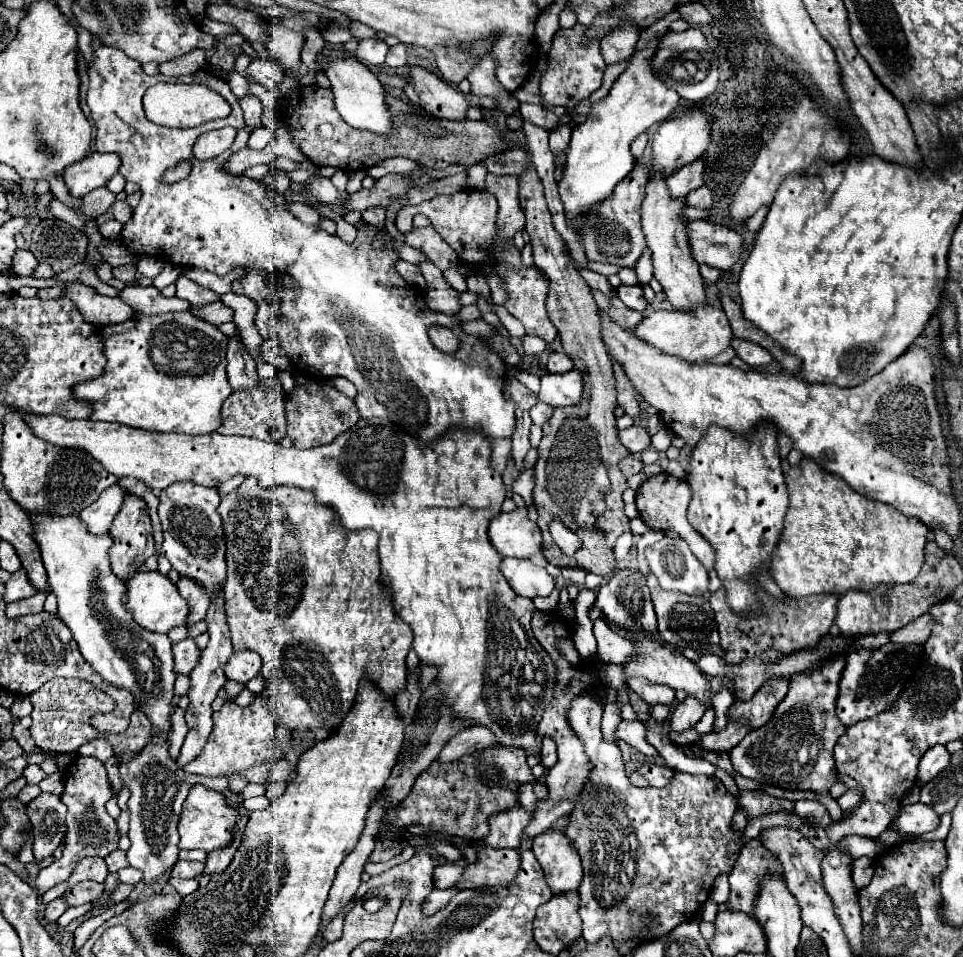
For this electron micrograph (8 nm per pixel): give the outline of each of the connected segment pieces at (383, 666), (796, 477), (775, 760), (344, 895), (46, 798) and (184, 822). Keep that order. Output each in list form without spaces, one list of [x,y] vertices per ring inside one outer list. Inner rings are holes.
[[[245,479],[241,487],[221,499],[219,505],[219,515],[223,519],[223,531],[225,531],[225,541],[227,541],[227,577],[225,577],[225,609],[227,609],[227,627],[231,631],[233,639],[233,651],[241,649],[251,649],[261,655],[261,673],[267,681],[265,689],[261,695],[255,697],[255,701],[247,707],[239,707],[235,703],[225,703],[221,711],[213,713],[213,731],[209,735],[207,747],[199,759],[191,761],[187,767],[183,767],[187,773],[197,773],[197,775],[225,775],[229,777],[233,771],[243,771],[249,769],[257,763],[269,761],[269,759],[283,759],[285,753],[301,745],[305,749],[313,747],[319,741],[329,739],[335,735],[335,719],[345,719],[347,713],[351,711],[355,697],[357,697],[357,685],[365,677],[369,679],[387,699],[395,699],[407,685],[407,667],[405,659],[411,649],[411,629],[407,623],[403,623],[391,605],[391,597],[385,589],[379,587],[379,557],[377,557],[377,535],[375,531],[347,531],[339,527],[339,521],[335,519],[335,513],[329,511],[329,507],[321,507],[315,503],[315,497],[311,497],[309,491],[299,491],[297,487],[271,487],[269,491],[263,491],[257,485],[257,479]],[[275,709],[307,709],[307,723],[289,723],[281,725],[279,723],[279,713]]]
[[[803,459],[785,477],[789,489],[789,511],[785,515],[783,539],[773,559],[773,579],[781,591],[793,599],[813,593],[845,595],[847,591],[871,593],[879,585],[897,585],[913,581],[925,563],[925,543],[929,527],[919,519],[903,517],[891,505],[875,503],[855,493],[841,477],[823,471],[813,459]]]
[[[845,657],[827,661],[823,669],[805,675],[799,673],[789,681],[789,693],[777,705],[771,723],[751,731],[739,745],[731,749],[733,769],[743,777],[773,777],[773,775],[803,775],[797,789],[829,793],[829,787],[837,781],[833,747],[843,735],[845,727],[831,715],[835,711],[837,683],[845,667]]]
[[[381,797],[375,799],[375,807],[371,807],[371,815],[367,817],[367,827],[355,847],[355,851],[351,855],[347,855],[347,859],[341,863],[339,871],[337,871],[337,877],[335,877],[335,883],[331,887],[331,895],[327,899],[327,907],[323,909],[323,923],[321,923],[321,929],[319,929],[319,935],[315,939],[321,941],[323,937],[323,925],[335,917],[339,913],[339,909],[349,901],[353,899],[359,883],[361,883],[361,873],[363,873],[363,865],[367,863],[371,851],[375,849],[375,827],[379,827],[379,811],[383,811],[383,801]]]
[[[41,793],[27,803],[27,815],[33,825],[33,855],[37,861],[51,857],[65,837],[65,813],[63,801],[55,793]]]
[[[193,787],[189,797],[183,803],[183,813],[179,819],[179,849],[201,849],[201,851],[217,851],[225,849],[233,843],[235,829],[239,823],[239,813],[225,803],[225,797],[207,787]]]

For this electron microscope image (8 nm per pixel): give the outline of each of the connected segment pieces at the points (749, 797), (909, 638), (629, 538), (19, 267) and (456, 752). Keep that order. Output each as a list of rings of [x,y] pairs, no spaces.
[[[741,791],[739,797],[739,805],[743,805],[747,809],[747,817],[759,817],[763,813],[771,813],[771,811],[793,811],[793,803],[787,799],[775,799],[769,797],[767,793],[757,793],[757,791]]]
[[[923,615],[915,623],[909,623],[907,627],[895,631],[891,635],[891,643],[899,643],[899,645],[915,643],[915,645],[921,645],[921,643],[927,641],[929,635],[931,635],[931,623],[927,623],[927,615]]]
[[[629,531],[629,533],[623,533],[623,535],[617,539],[615,547],[613,547],[615,559],[617,559],[617,561],[623,561],[623,559],[629,555],[631,545],[633,545],[633,533],[631,533],[631,531]]]
[[[17,249],[12,261],[12,268],[19,276],[27,277],[32,274],[38,261],[34,255],[27,250]]]
[[[471,727],[471,729],[457,733],[455,737],[451,737],[447,741],[447,745],[443,747],[443,751],[439,753],[437,761],[451,763],[451,761],[457,761],[457,759],[473,753],[473,751],[485,749],[489,745],[491,745],[491,733],[487,731],[487,727]]]

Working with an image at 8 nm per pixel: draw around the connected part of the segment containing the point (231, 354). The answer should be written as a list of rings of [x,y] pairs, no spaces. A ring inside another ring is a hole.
[[[229,337],[227,343],[227,375],[233,389],[249,389],[257,383],[257,369],[255,361],[247,353],[241,337]]]

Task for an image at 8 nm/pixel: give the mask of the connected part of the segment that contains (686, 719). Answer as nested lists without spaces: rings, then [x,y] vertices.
[[[687,697],[683,703],[679,703],[675,707],[675,711],[671,713],[671,721],[669,721],[669,727],[671,731],[675,733],[683,733],[691,727],[695,727],[695,723],[703,717],[703,707],[699,707],[699,703],[695,703],[695,699]]]

